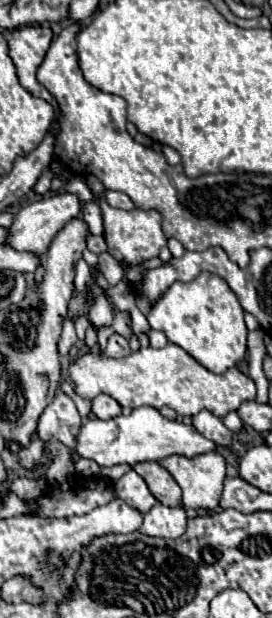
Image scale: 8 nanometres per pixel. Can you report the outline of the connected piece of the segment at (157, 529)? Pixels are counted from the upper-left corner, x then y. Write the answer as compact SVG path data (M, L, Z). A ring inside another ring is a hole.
M158 503L148 513L148 521L142 523L140 531L152 537L178 539L186 531L186 511L182 507L166 507Z

